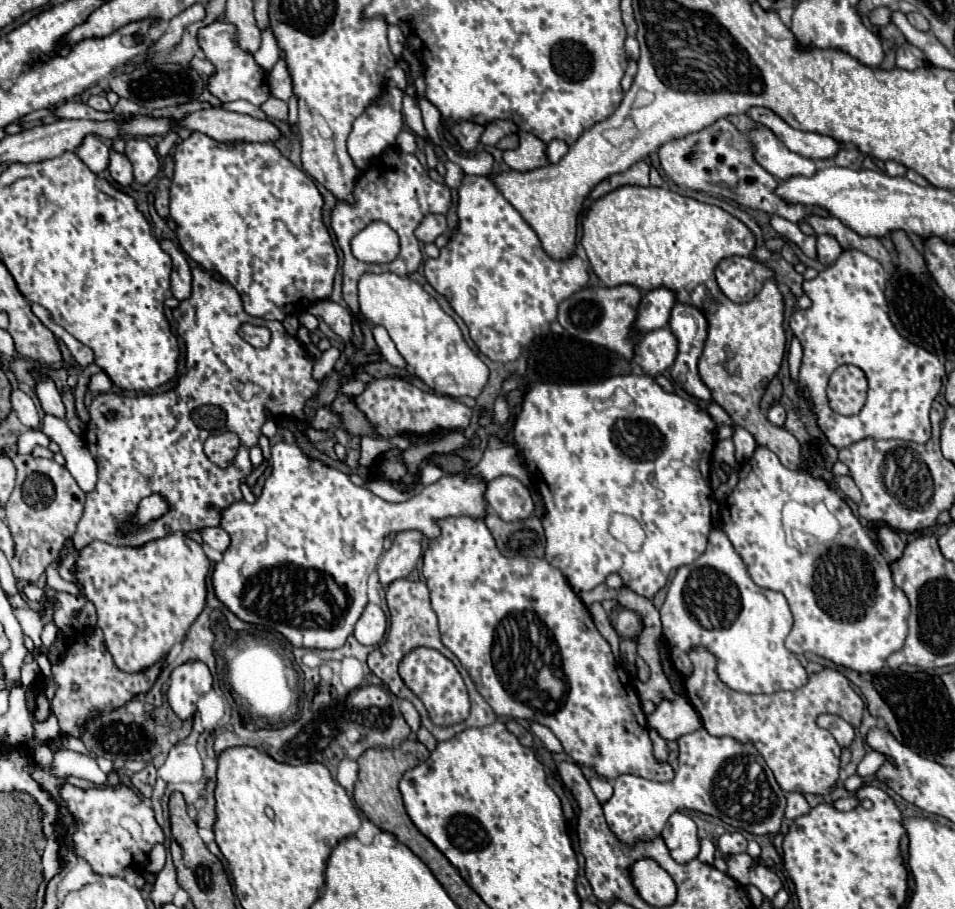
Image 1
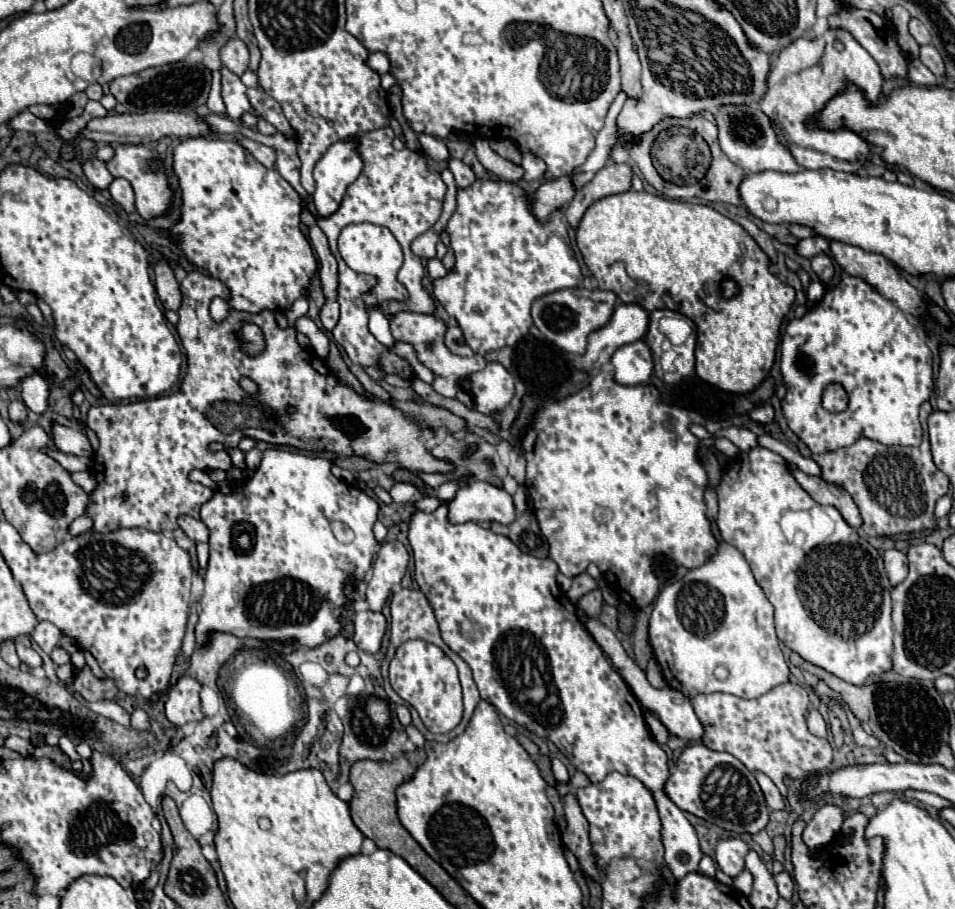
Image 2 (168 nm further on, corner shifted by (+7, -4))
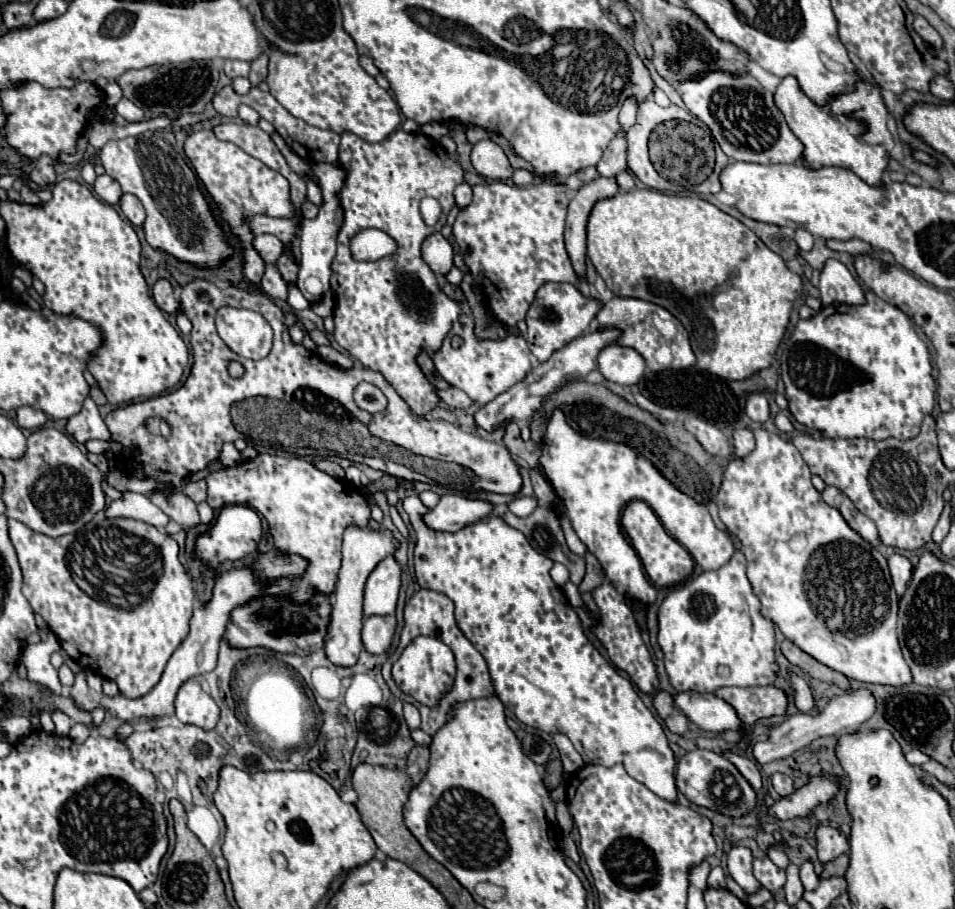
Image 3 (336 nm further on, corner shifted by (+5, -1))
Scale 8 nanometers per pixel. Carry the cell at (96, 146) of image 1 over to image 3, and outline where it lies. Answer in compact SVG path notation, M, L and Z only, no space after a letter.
M107 174L97 176L93 188L95 188L97 196L99 196L101 200L105 200L107 204L117 204L117 202L121 200L121 196L123 196L123 190L121 190L121 186L117 184L117 180L113 180L113 178L107 176Z

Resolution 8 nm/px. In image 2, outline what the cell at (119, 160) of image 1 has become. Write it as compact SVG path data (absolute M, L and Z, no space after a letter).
M115 177L113 183L109 185L109 193L111 193L113 201L117 201L127 213L131 213L131 211L135 209L135 203L133 203L133 189L131 189L131 183L127 183L127 179Z

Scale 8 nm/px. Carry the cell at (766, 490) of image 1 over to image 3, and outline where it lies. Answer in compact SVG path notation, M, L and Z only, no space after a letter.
M763 428L755 430L755 440L757 446L751 454L727 466L717 506L721 522L741 542L741 552L747 558L747 578L761 600L763 616L771 618L803 652L847 678L887 686L911 684L911 670L905 664L895 632L899 598L891 584L887 560L857 536L833 506L823 502L811 484L809 466L793 444Z

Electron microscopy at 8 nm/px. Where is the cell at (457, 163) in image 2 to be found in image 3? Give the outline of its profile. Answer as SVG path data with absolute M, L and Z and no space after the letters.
M461 184L455 188L455 206L459 210L467 208L471 204L471 186L469 184Z

